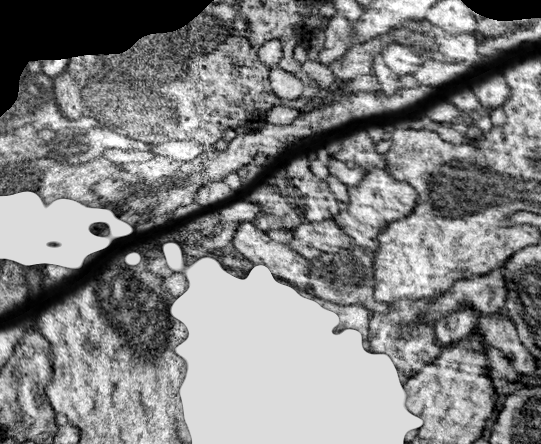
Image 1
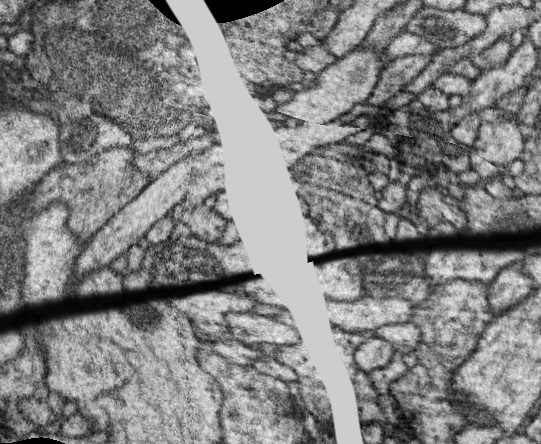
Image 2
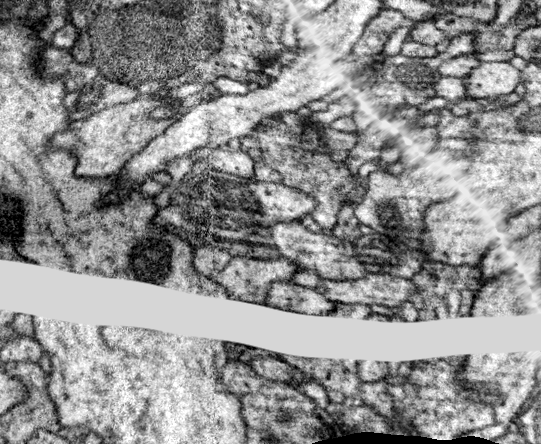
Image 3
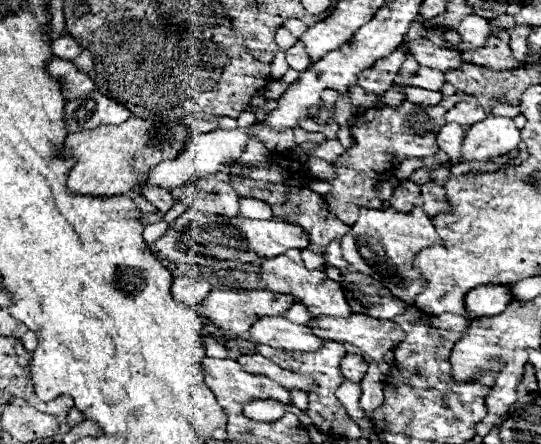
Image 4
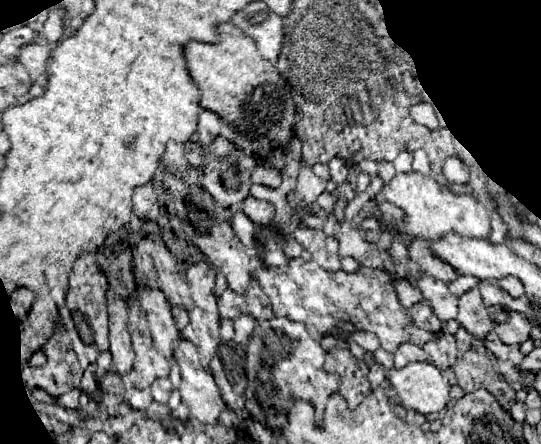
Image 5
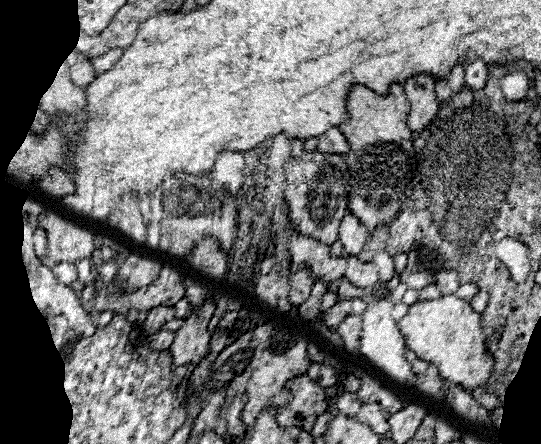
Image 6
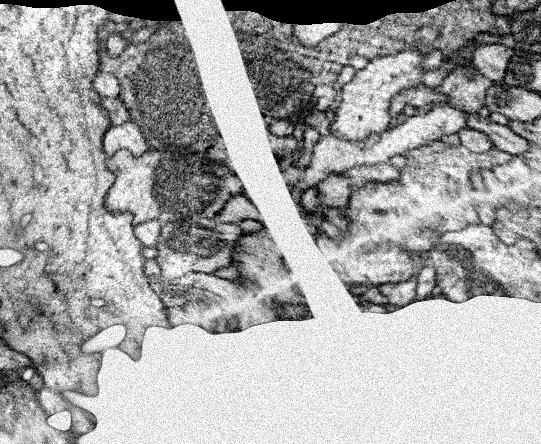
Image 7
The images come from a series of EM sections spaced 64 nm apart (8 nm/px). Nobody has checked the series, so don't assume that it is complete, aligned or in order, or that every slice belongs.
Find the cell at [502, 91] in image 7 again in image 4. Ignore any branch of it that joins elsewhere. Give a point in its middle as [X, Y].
[427, 54]

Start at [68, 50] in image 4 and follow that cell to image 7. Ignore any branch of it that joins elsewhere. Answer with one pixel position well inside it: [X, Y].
[107, 86]

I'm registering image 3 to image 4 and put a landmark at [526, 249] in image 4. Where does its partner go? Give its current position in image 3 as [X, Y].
[530, 180]

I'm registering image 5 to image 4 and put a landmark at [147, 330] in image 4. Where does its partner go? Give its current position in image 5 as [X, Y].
[95, 186]

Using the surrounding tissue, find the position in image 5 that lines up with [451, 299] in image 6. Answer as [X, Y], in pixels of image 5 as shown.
[392, 175]

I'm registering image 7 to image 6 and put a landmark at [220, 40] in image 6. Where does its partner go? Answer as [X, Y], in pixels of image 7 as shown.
[56, 344]

